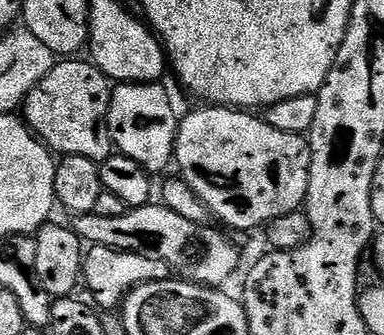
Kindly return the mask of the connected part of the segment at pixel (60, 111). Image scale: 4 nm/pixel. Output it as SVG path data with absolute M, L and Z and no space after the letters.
M59 60L55 67L28 92L21 107L21 117L27 127L59 156L85 156L102 163L113 153L107 113L111 103L113 83L90 60Z

